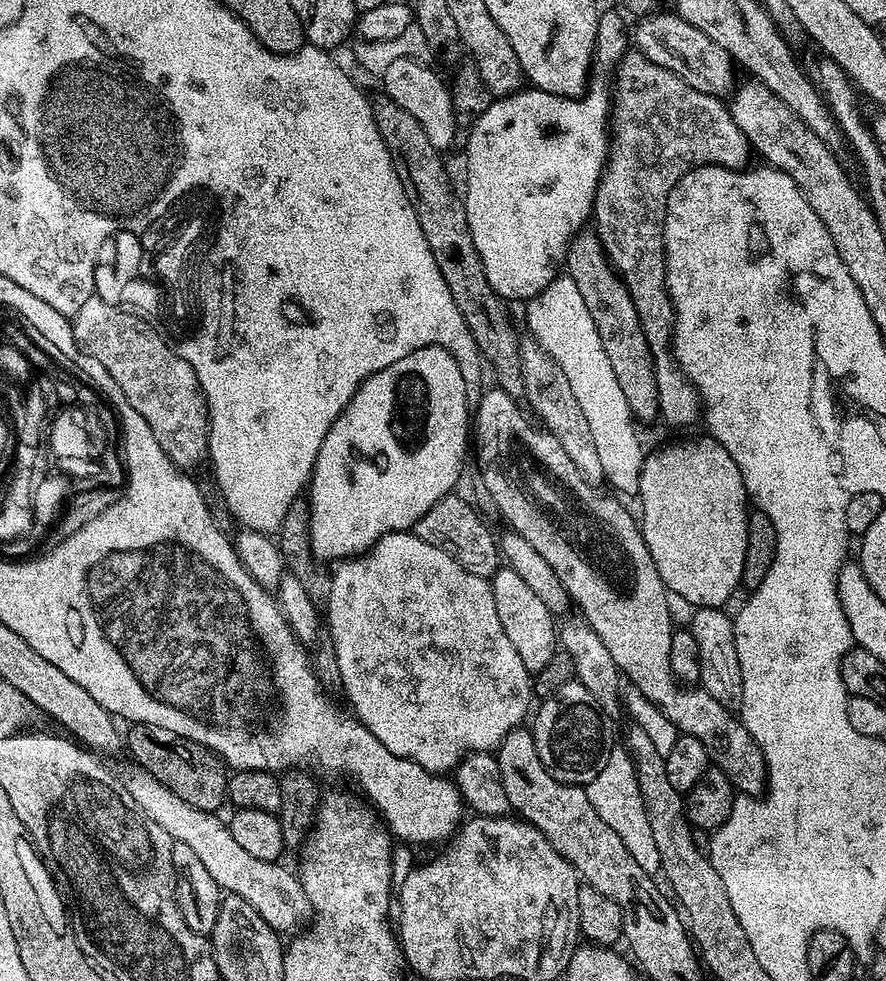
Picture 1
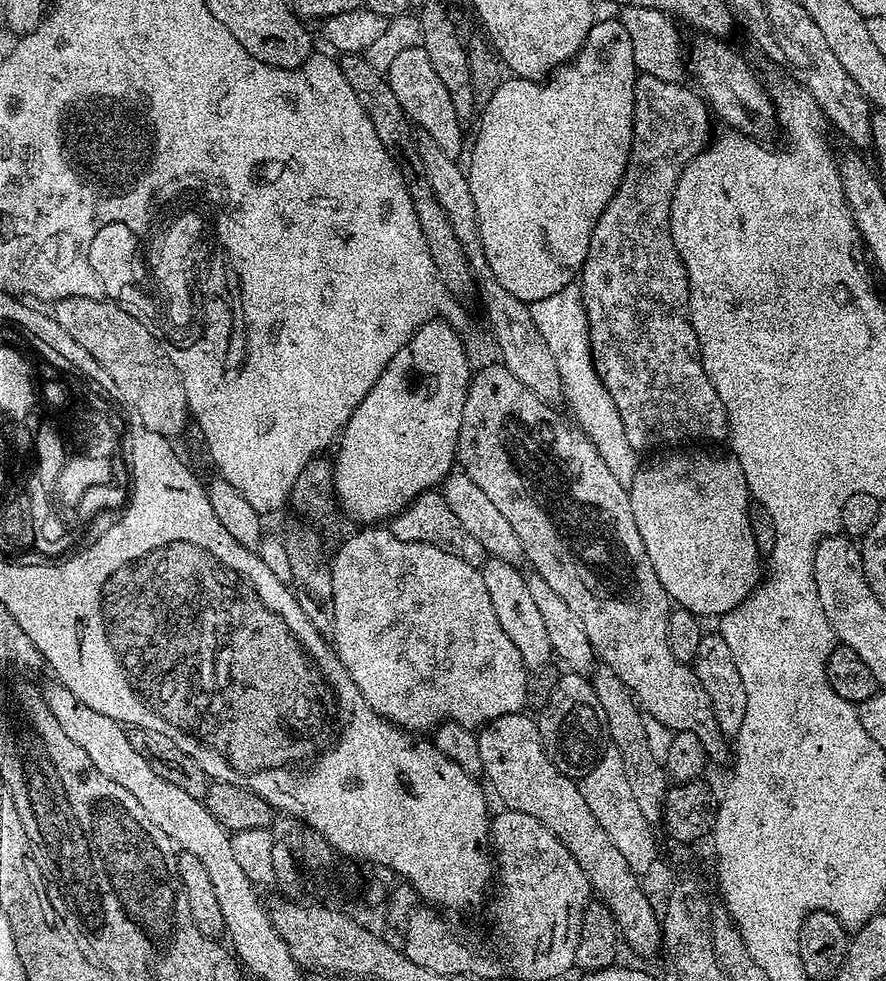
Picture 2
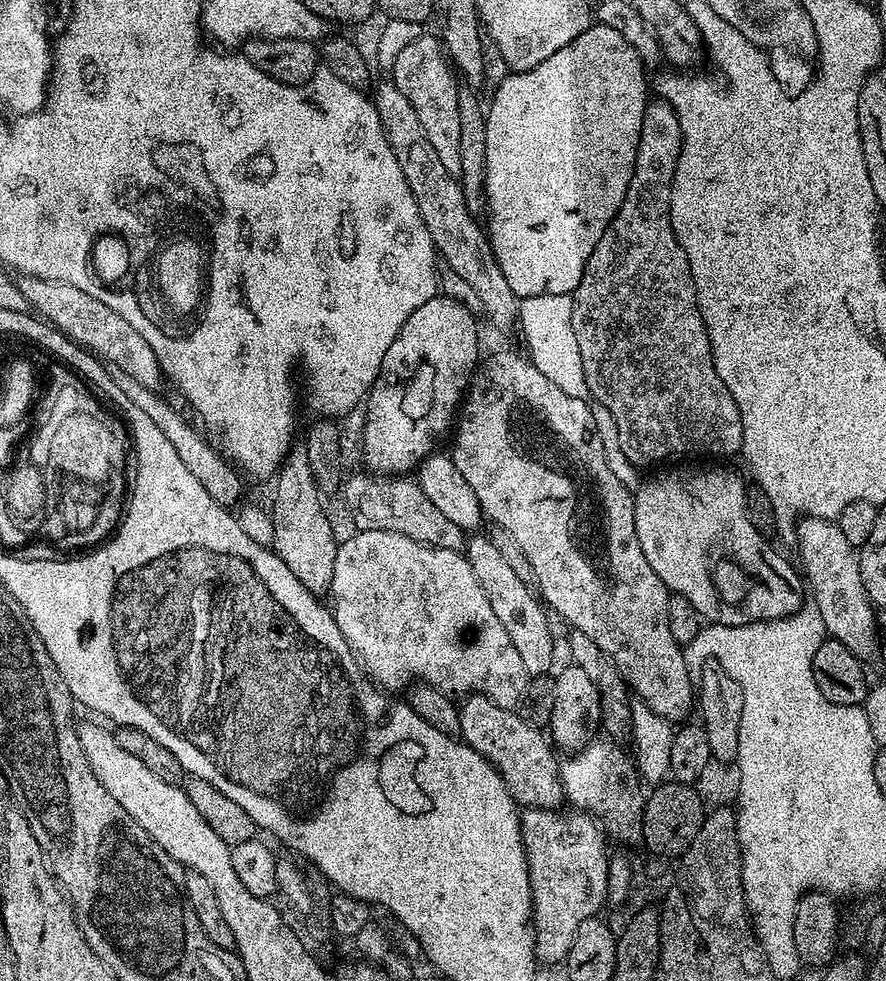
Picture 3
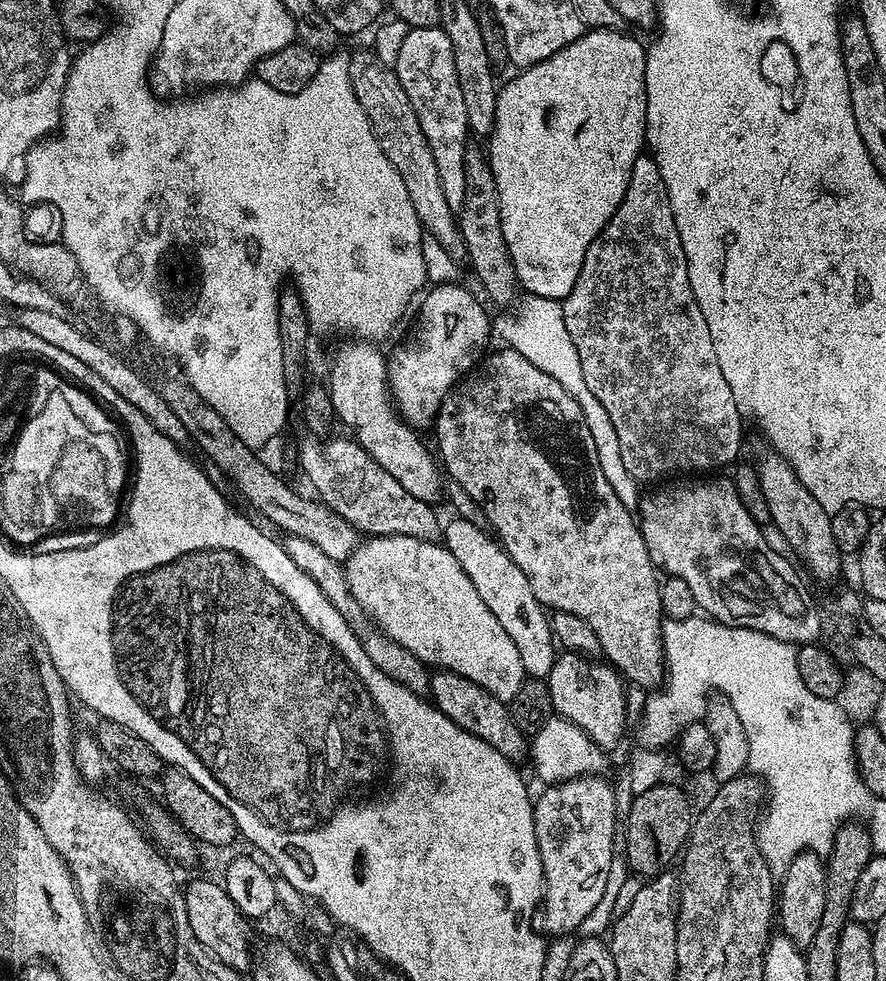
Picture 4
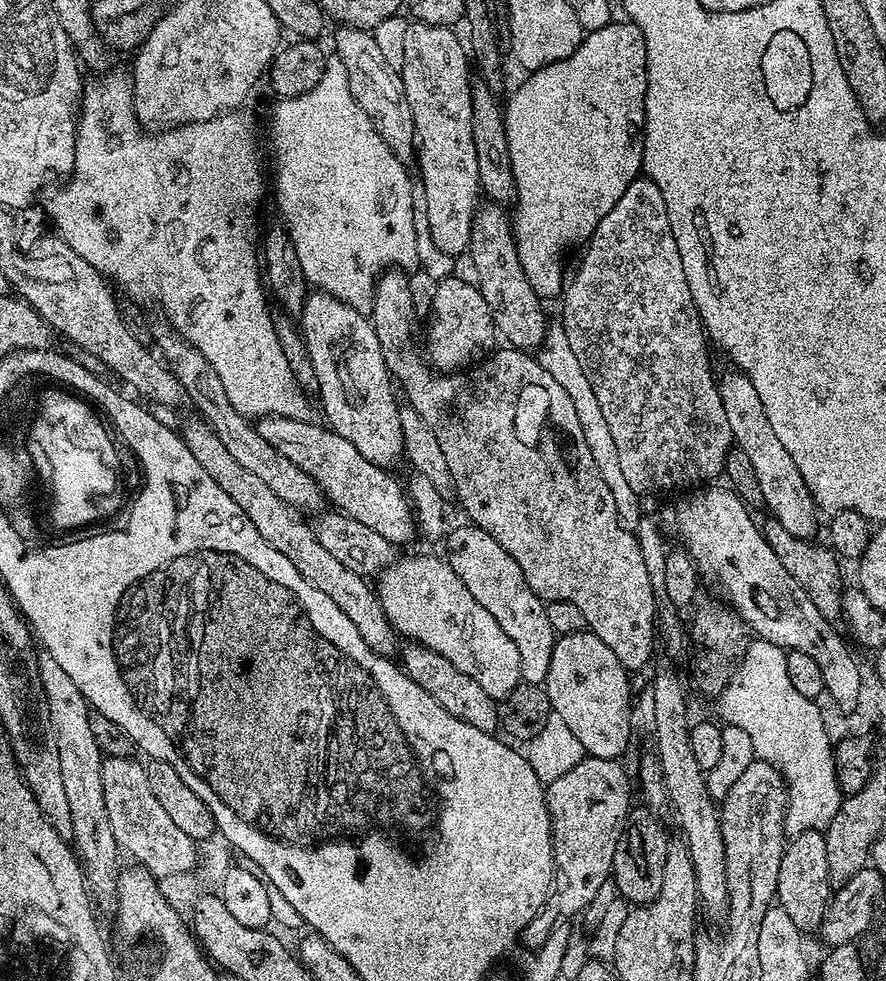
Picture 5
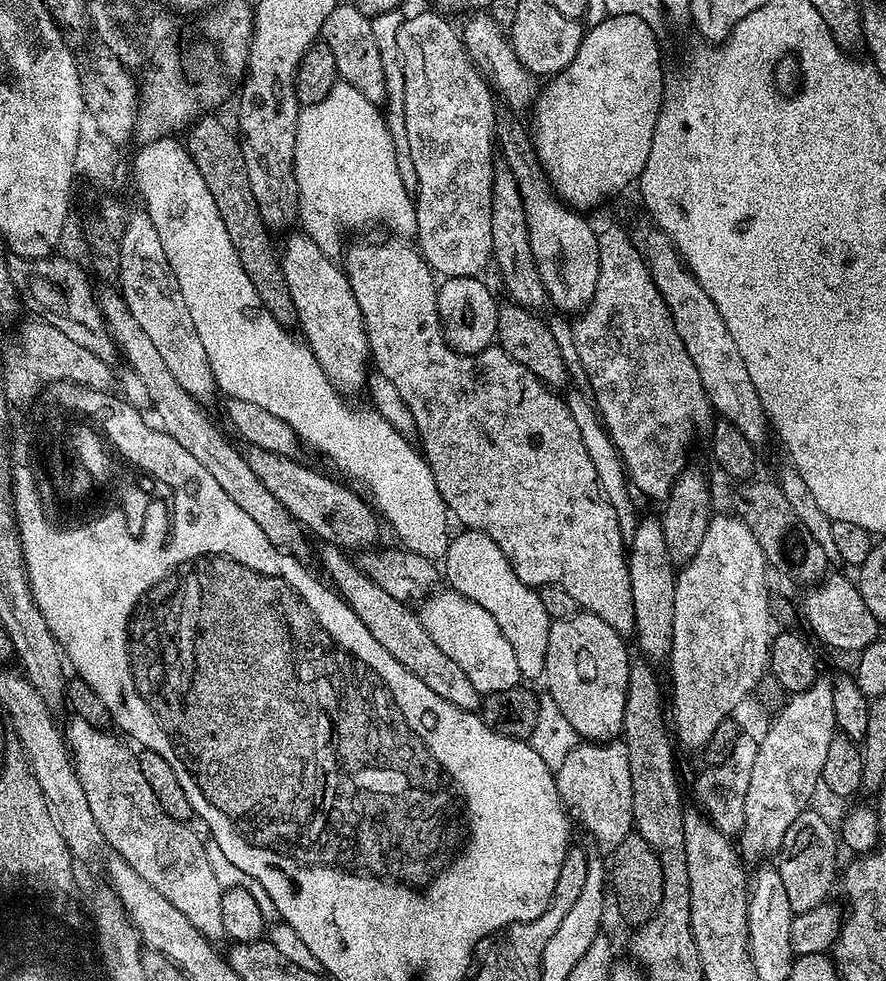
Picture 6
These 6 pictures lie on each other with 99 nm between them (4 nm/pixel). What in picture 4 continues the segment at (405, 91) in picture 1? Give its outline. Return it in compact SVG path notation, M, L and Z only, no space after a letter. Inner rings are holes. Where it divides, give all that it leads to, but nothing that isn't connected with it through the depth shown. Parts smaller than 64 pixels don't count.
M443 27L409 28L394 71L398 82L402 82L402 90L406 90L406 98L410 98L410 106L414 106L414 114L418 114L418 126L426 134L430 154L434 154L442 194L446 194L446 202L450 202L453 210L459 210L466 194L466 150L470 146L470 133L462 89L458 87L458 70L454 66L454 46L450 46Z

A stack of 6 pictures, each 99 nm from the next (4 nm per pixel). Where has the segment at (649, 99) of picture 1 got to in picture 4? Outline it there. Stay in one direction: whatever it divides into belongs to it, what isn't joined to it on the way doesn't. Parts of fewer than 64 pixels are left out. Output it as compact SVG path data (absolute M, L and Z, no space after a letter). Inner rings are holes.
M642 154L634 162L626 194L618 210L614 210L614 218L590 242L578 282L562 303L566 330L570 330L570 339L578 350L586 386L606 406L606 414L614 422L622 463L630 476L638 482L663 481L675 477L675 472L708 474L711 468L737 463L736 455L744 444L745 417L726 378L722 378L710 326L706 326L699 299L690 290L682 238L678 238L674 214L666 206L662 174L651 155Z

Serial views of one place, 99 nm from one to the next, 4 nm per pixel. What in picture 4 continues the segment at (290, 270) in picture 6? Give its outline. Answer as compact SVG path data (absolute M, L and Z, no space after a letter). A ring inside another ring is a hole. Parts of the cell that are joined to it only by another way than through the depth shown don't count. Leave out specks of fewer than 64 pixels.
M352 342L332 360L332 369L328 372L326 387L330 402L336 411L337 421L349 428L357 444L366 450L390 478L395 478L406 494L414 494L422 502L433 506L442 500L441 467L432 460L417 433L400 418L396 411L392 393L388 391L388 361L385 353L380 353L375 343Z

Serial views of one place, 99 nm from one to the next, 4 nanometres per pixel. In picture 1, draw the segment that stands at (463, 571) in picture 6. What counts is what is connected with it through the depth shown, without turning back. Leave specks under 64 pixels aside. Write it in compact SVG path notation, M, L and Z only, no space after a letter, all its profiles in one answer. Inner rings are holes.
M500 566L491 576L494 606L498 610L498 619L502 621L502 630L506 630L506 638L518 650L518 658L522 658L522 666L526 666L529 674L534 674L550 662L550 658L558 651L558 624L554 614L546 610L546 605L538 594L514 570L507 566Z

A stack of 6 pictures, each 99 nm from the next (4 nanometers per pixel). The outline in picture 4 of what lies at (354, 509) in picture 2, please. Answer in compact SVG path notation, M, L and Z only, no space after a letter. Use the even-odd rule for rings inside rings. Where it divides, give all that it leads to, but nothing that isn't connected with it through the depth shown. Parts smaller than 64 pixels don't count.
M460 284L431 288L419 301L416 329L387 357L388 391L392 393L394 407L401 420L416 430L427 424L429 427L435 421L440 404L449 392L484 359L489 351L488 335L492 332L488 312L480 305L479 295L476 297Z

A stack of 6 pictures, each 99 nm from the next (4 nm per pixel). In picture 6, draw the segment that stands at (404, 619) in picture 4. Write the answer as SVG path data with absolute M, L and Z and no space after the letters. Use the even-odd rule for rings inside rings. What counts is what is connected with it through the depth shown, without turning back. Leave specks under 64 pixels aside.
M437 590L419 605L418 615L422 626L426 626L426 634L434 638L434 646L444 651L465 672L466 678L470 678L471 684L474 685L474 690L487 694L510 690L521 683L522 677L518 670L518 657L514 654L514 646L510 646L506 634L498 630L498 622L494 622L494 618L490 618L490 614L486 614L486 610L478 606L478 602L470 602L470 598L451 590Z

